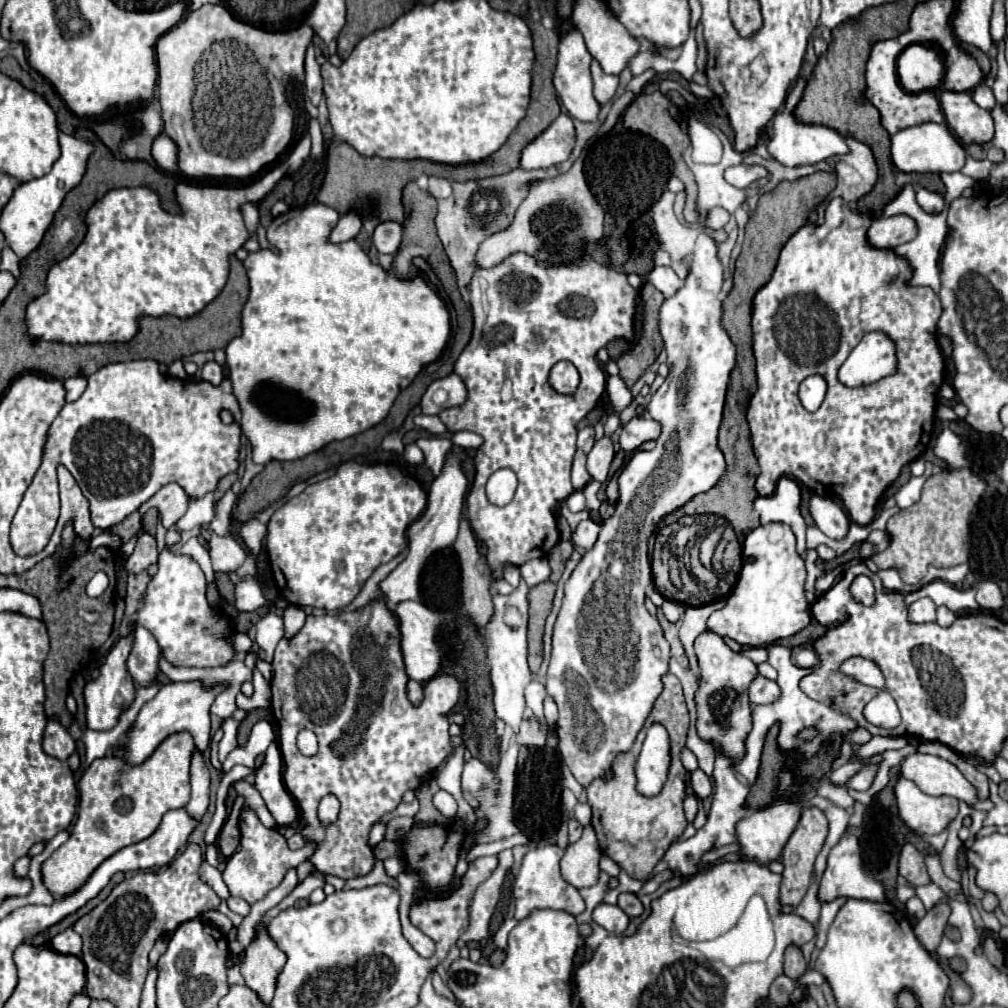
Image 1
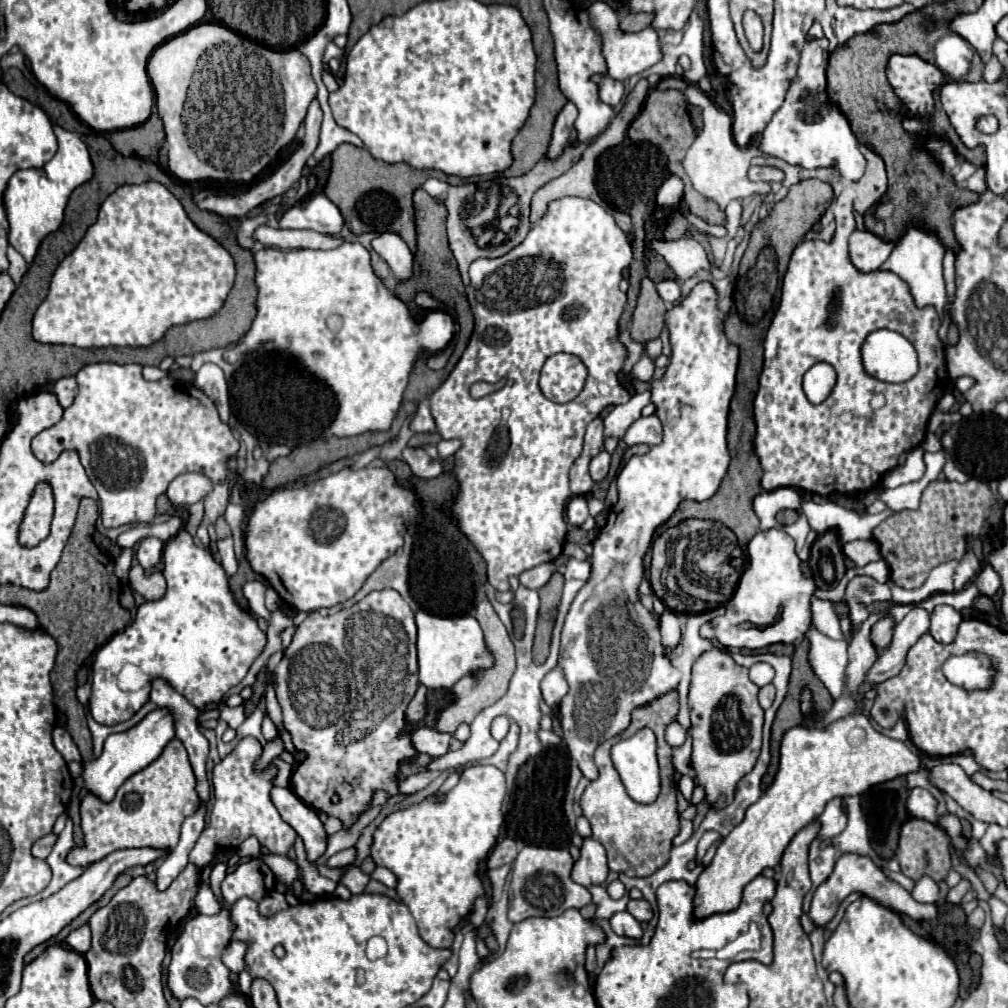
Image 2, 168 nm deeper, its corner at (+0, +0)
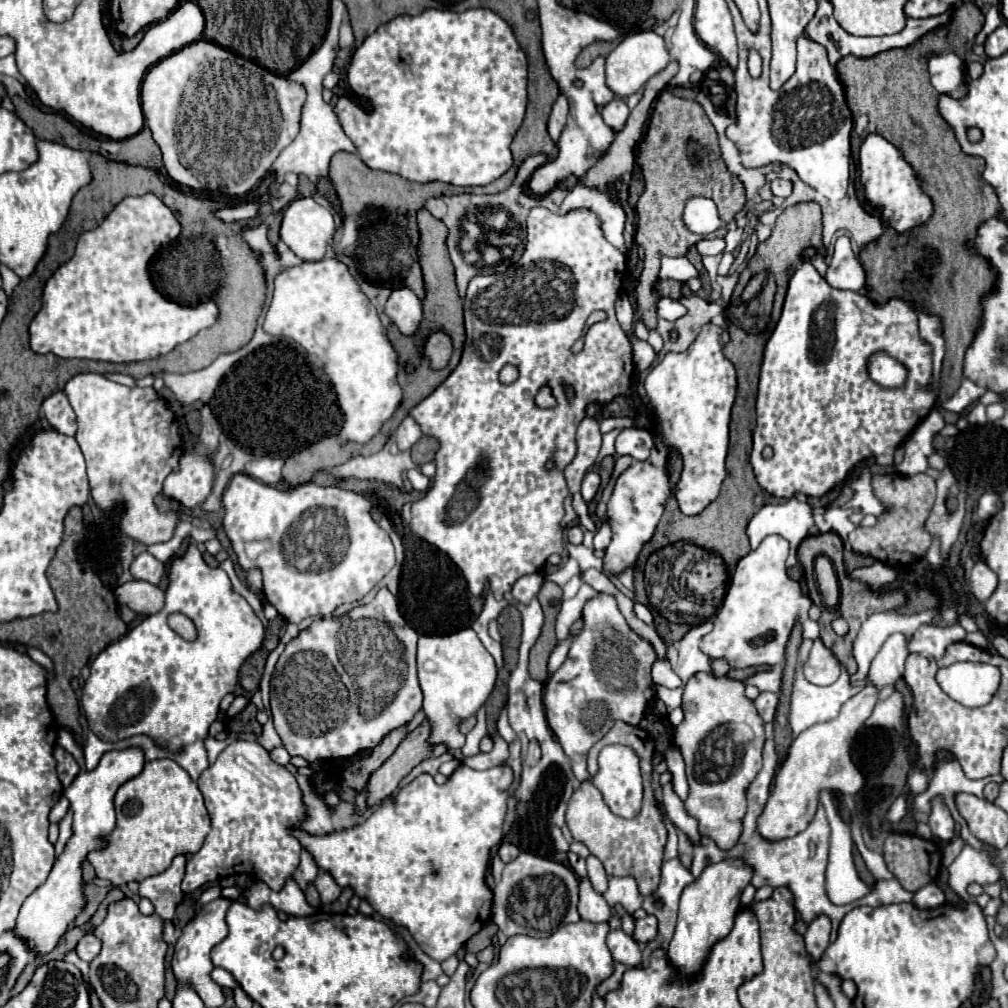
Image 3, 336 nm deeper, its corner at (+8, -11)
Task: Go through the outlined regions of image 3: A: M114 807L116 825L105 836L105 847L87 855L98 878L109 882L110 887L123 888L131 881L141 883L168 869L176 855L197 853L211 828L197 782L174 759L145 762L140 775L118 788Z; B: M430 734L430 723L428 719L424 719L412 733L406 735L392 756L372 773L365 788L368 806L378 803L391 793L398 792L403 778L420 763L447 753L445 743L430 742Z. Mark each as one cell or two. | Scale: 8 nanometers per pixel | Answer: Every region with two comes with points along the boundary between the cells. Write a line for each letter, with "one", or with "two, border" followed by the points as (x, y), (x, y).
A: one
B: one

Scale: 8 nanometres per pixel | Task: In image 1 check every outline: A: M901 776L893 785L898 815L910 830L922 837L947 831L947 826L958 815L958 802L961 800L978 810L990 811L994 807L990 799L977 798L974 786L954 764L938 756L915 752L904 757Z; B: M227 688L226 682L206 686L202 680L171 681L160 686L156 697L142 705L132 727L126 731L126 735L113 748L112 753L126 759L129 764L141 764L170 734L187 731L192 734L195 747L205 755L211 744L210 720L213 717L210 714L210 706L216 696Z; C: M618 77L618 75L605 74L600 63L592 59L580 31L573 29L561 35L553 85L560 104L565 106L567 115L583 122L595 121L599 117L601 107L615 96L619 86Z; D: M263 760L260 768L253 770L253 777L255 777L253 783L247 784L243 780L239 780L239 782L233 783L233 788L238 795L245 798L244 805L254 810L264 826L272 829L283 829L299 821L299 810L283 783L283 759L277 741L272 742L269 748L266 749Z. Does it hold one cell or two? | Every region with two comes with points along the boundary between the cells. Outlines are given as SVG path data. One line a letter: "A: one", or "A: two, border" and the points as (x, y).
A: two, border (902, 777), (911, 779), (924, 792), (930, 795), (951, 795), (959, 800)
B: one
C: two, border (592, 59), (590, 61), (592, 94), (601, 106)
D: two, border (253, 783), (252, 785), (278, 827)

